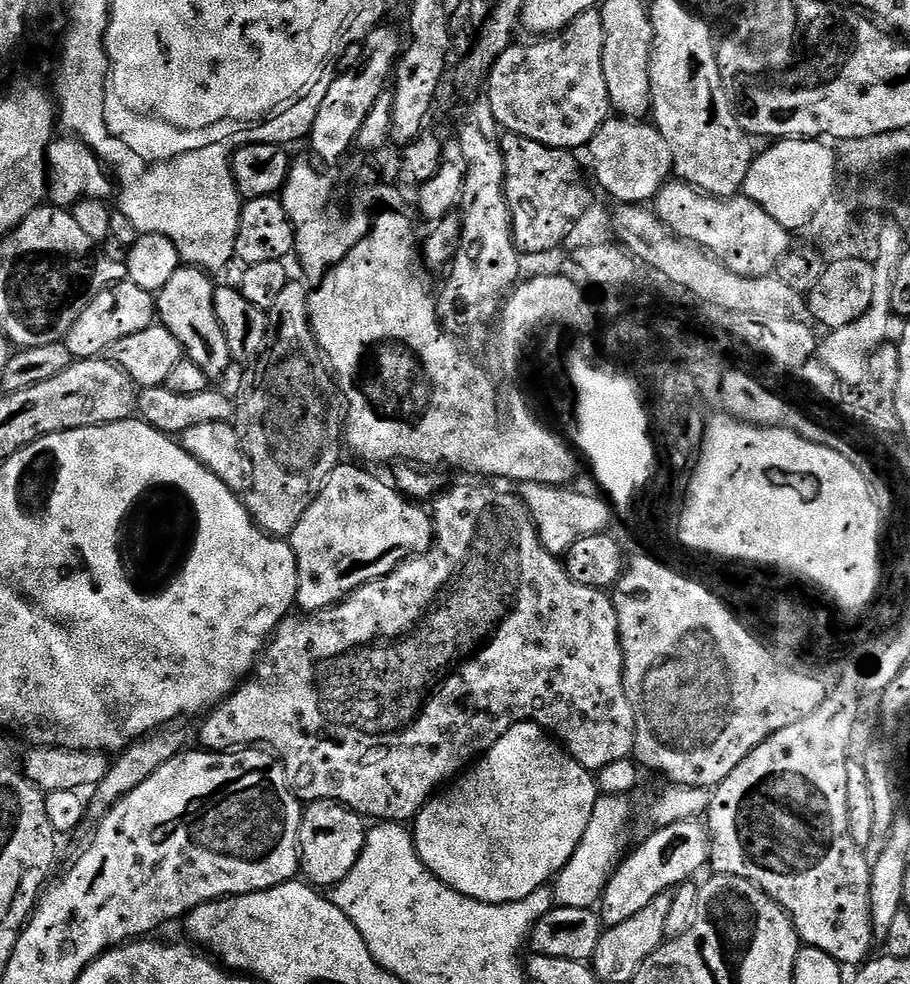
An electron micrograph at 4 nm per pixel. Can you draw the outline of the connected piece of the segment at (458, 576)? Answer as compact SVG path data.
M492 482L480 483L484 484L456 484L435 497L433 508L430 508L434 543L428 551L402 562L388 576L364 584L331 608L323 608L311 615L288 615L276 627L248 679L203 717L199 747L209 752L231 752L245 746L267 746L283 760L288 783L299 800L334 800L360 813L361 817L373 816L371 819L376 822L411 821L437 795L441 786L463 773L515 724L539 724L554 734L566 751L593 774L610 766L610 762L629 759L636 750L636 719L624 685L621 621L616 604L605 589L582 586L582 582L570 578L561 557L546 550L540 541L532 512L521 496L515 491L495 488Z

